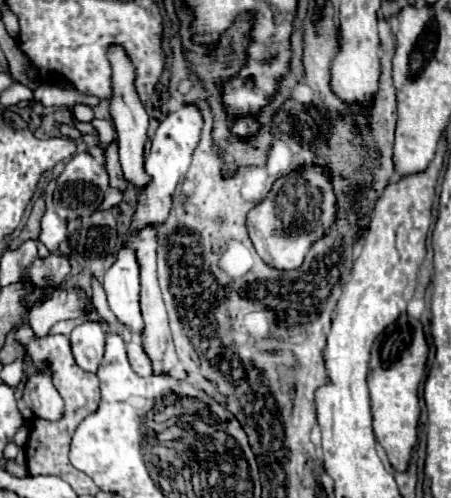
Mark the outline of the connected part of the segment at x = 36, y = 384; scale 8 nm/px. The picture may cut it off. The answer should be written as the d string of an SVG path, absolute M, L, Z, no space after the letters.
M38 372L26 380L24 402L34 412L36 418L44 418L50 422L62 418L64 400L54 388L50 372Z

